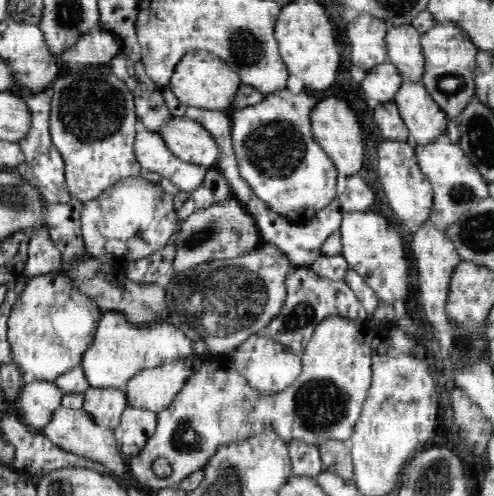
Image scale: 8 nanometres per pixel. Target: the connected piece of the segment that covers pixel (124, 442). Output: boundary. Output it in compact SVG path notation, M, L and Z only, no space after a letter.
M127 407L119 425L113 429L124 459L137 455L146 441L155 433L157 414Z

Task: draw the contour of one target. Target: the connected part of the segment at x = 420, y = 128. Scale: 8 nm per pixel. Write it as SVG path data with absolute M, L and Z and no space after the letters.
M404 80L393 100L408 127L409 142L433 143L438 135L447 133L449 119L422 82Z

